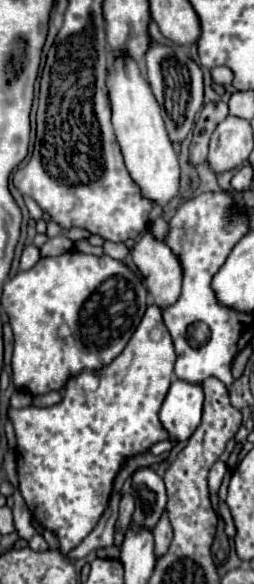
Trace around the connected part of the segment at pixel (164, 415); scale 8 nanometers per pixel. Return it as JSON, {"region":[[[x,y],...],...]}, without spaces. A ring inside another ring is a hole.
{"region":[[[173,381],[159,409],[159,421],[171,441],[187,441],[201,423],[203,389],[201,385]]]}

